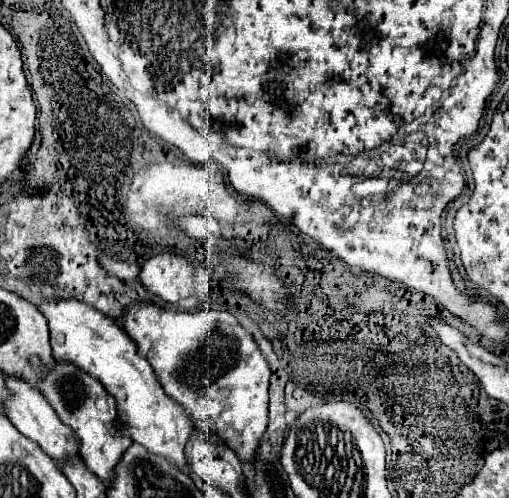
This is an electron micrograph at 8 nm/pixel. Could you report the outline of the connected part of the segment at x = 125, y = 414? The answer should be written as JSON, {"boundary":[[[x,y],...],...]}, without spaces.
{"boundary":[[[44,299],[38,309],[48,319],[54,357],[82,367],[86,373],[100,379],[100,383],[116,397],[122,435],[144,445],[148,451],[154,451],[154,455],[170,459],[174,465],[188,473],[184,445],[194,423],[190,423],[182,407],[178,407],[178,403],[166,397],[162,387],[158,387],[154,369],[136,353],[134,341],[122,331],[122,327],[114,323],[114,319],[96,311],[92,305],[76,299]]]}

